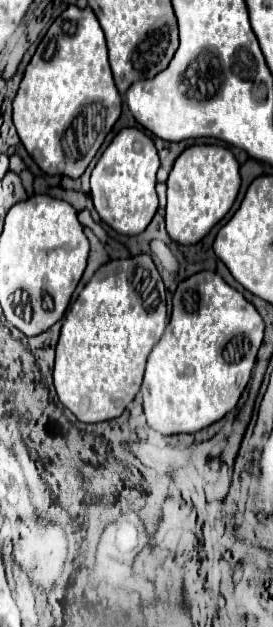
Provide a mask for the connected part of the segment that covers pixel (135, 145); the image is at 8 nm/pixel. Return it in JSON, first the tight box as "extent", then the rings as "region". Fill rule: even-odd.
{"extent":[91,128,157,236],"region":[[[123,128],[99,158],[95,170],[91,172],[91,198],[101,220],[109,224],[115,232],[125,236],[137,236],[153,220],[157,212],[157,168],[157,148],[153,140],[137,128]]]}

